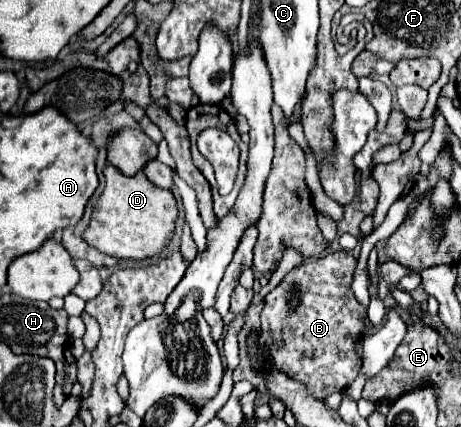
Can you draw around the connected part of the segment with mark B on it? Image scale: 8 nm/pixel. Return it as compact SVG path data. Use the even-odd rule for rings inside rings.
M349 251L329 253L319 261L303 261L265 297L261 339L269 345L277 369L307 389L317 389L317 399L349 387L361 365L355 343L361 339L361 321L367 313L351 291L355 265L357 259ZM295 295L299 305L291 307Z

